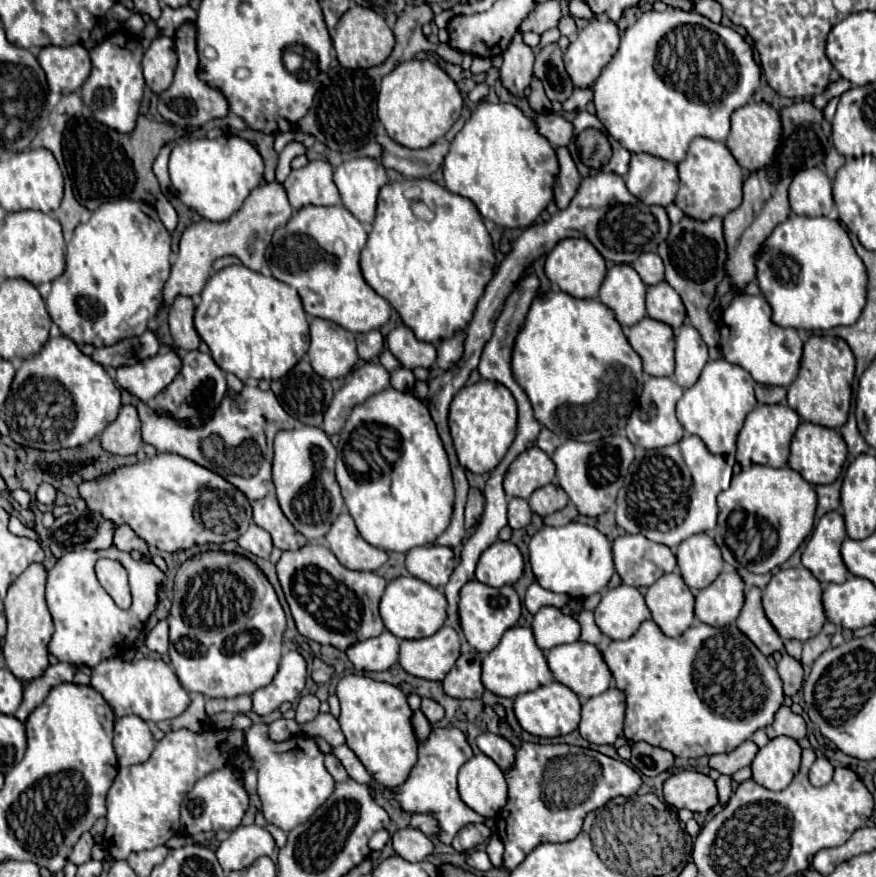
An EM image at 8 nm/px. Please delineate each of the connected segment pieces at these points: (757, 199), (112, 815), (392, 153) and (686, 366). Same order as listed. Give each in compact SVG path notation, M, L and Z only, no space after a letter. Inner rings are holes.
M799 101L781 111L783 135L775 159L765 171L753 171L743 183L743 203L739 209L723 217L725 241L727 241L727 273L733 277L733 283L743 289L745 283L755 279L755 255L763 247L763 241L769 233L787 219L791 213L787 201L787 189L791 177L801 171L823 163L823 157L831 151L831 123L825 119L823 109L817 109L811 101Z
M187 729L171 731L167 733L151 753L149 761L141 765L131 765L119 769L109 795L107 795L107 829L105 829L105 849L111 853L113 859L127 859L131 851L145 851L153 849L157 845L165 845L169 839L173 839L179 831L179 805L183 797L191 791L195 781L205 777L207 773L221 769L225 765L225 753L231 749L243 749L243 733L241 731L201 731L191 733Z
M387 135L377 137L379 143L385 147L385 153L381 157L381 163L387 169L395 169L405 177L411 179L421 179L421 177L431 177L441 165L443 165L443 157L447 155L449 143L433 143L427 149L407 149L397 145L395 141L391 141Z
M685 323L675 335L675 375L673 379L683 387L695 385L699 373L707 363L707 345L701 339L699 331Z

